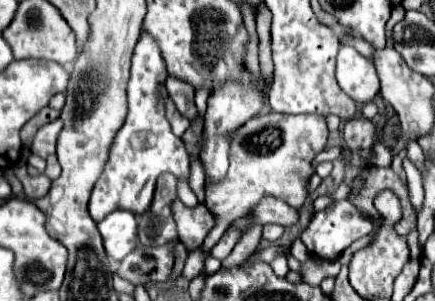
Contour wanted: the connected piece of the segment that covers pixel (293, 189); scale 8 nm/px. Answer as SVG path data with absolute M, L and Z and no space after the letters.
M268 112L264 116L250 118L238 132L232 134L230 146L230 170L222 182L206 186L204 204L212 210L216 226L204 240L204 252L222 238L226 228L240 216L246 216L264 196L284 200L286 204L300 208L308 196L308 180L314 176L312 162L316 154L326 148L328 126L318 114L276 114Z

